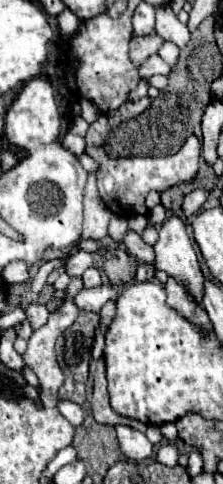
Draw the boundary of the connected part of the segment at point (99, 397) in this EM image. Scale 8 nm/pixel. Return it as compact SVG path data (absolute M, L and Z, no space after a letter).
M103 358L97 360L97 372L95 372L95 386L93 386L93 398L91 398L91 410L93 410L93 418L97 420L97 424L127 424L131 428L137 428L141 432L147 430L147 424L141 424L139 420L133 418L125 418L125 416L117 416L109 404L109 394L107 394L107 378L105 378L105 362Z

